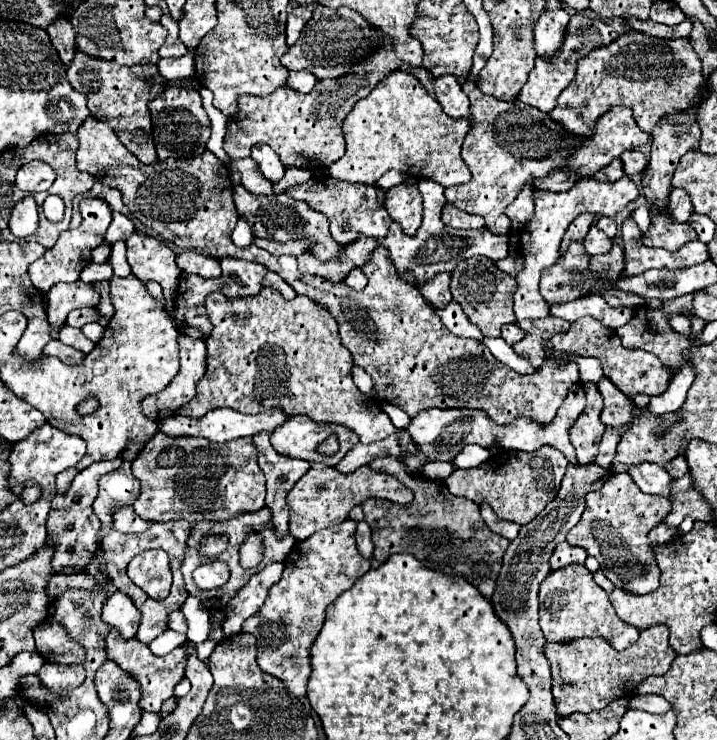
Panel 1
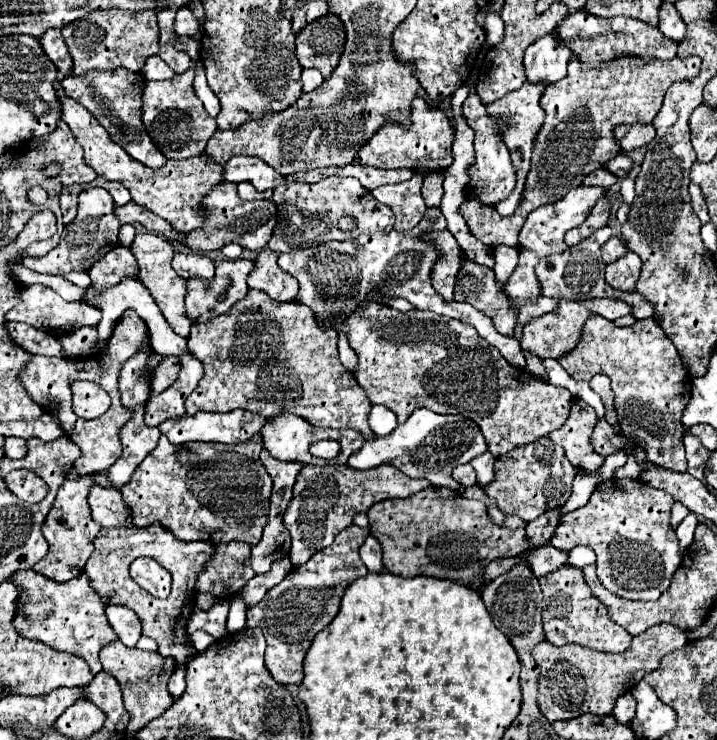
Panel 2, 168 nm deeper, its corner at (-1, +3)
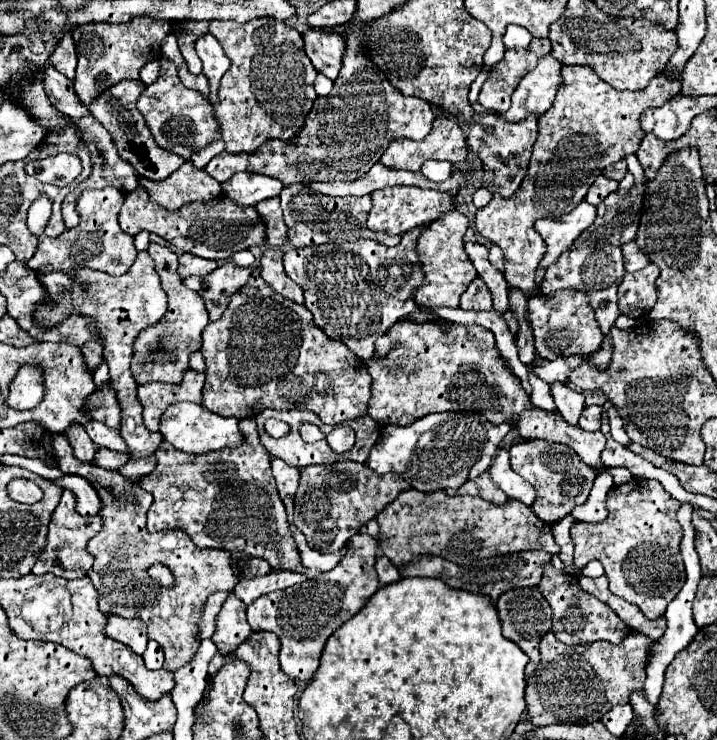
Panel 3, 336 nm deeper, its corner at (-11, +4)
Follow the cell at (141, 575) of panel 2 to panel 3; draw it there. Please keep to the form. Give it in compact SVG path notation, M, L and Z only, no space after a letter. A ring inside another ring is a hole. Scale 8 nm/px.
M151 565L147 569L147 573L161 585L161 587L171 587L171 583L175 583L175 577L171 575L171 571L167 571L167 567L163 565Z

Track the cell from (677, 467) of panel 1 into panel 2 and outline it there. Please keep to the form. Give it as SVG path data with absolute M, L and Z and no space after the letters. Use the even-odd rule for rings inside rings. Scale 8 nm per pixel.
M591 316L589 324L585 324L581 344L559 358L559 364L573 380L589 382L595 374L609 376L621 434L643 448L651 464L673 472L687 472L683 448L685 426L681 416L691 398L691 378L683 368L673 342L657 328L653 318L635 320L633 326L619 328L601 316Z

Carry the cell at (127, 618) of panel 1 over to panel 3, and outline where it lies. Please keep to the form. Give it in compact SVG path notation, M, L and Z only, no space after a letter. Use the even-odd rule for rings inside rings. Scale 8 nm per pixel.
M113 615L107 623L107 635L131 647L137 655L143 655L147 647L147 623L141 619L123 619L121 615Z

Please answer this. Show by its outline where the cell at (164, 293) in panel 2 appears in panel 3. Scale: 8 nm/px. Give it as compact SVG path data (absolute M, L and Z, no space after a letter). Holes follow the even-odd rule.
M149 243L149 255L155 261L155 271L161 277L161 285L169 297L169 307L165 317L143 331L135 341L135 355L131 361L131 369L137 383L149 383L149 381L167 381L167 383L179 383L183 373L189 369L189 353L197 351L201 347L201 331L209 323L207 309L197 291L191 291L183 287L183 279L177 273L179 259L177 255L163 245Z

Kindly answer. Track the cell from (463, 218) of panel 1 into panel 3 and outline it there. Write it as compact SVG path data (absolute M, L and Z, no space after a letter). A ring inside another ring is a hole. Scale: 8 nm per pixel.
M565 65L561 71L563 85L555 95L555 103L539 117L539 137L519 191L511 199L491 199L475 217L475 229L481 237L503 251L507 283L527 295L537 289L533 275L545 251L545 243L535 235L533 223L541 217L557 219L575 209L607 165L633 155L645 135L639 125L639 115L647 107L661 107L667 99L679 95L683 79L683 75L667 77L659 73L641 91L619 91L603 83L591 67Z

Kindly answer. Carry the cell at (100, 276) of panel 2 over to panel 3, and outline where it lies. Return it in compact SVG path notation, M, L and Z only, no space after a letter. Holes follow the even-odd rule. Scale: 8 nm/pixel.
M141 251L135 263L129 267L129 271L119 277L93 271L93 269L79 269L79 271L69 271L69 273L43 273L39 275L39 281L47 289L47 299L49 295L59 295L61 289L67 291L67 295L63 297L65 313L75 309L95 319L99 333L103 335L103 359L109 365L111 383L121 403L121 431L119 433L127 443L131 459L149 457L159 447L163 437L143 427L143 405L139 403L137 383L135 383L135 377L131 375L131 355L133 355L133 343L137 335L145 331L147 327L153 327L155 323L159 323L159 319L167 311L167 295L163 291L163 285L159 283L159 275L153 267L151 255L147 251Z

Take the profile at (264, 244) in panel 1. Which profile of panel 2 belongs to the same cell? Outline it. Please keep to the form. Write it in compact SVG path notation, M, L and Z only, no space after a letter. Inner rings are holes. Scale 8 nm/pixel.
M331 176L323 178L317 184L301 184L301 182L285 182L273 190L273 194L285 194L285 208L291 208L293 212L303 212L305 216L293 216L295 222L289 222L289 228L285 234L273 234L267 248L273 252L291 252L301 246L311 246L311 244L325 244L329 240L347 240L347 238L357 238L359 234L373 234L373 232L389 232L393 228L393 212L391 208L379 204L373 200L371 192L361 188L359 180L353 178L341 178L341 176ZM351 216L355 220L355 228L351 232L341 230L339 218Z

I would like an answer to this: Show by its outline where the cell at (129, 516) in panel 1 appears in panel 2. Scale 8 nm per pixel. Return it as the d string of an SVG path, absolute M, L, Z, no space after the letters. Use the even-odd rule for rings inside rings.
M93 486L89 490L87 502L91 508L91 516L99 526L111 528L113 524L131 524L129 506L123 502L119 490Z

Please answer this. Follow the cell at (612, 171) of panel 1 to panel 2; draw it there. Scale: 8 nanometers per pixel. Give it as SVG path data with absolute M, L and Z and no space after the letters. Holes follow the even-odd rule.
M599 168L597 172L591 172L589 176L585 176L583 184L585 186L599 186L599 188L611 190L617 184L617 178L611 172L605 172L605 168Z

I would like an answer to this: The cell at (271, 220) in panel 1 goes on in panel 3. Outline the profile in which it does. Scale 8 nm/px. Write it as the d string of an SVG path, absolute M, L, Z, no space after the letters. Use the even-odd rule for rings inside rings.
M137 187L135 191L125 195L125 203L119 213L119 225L125 233L137 235L139 231L149 231L155 235L161 235L181 251L193 253L197 257L205 259L229 259L235 251L249 249L249 247L261 247L265 245L265 223L263 217L257 213L255 207L239 207L237 203L231 203L227 195L221 195L213 201L195 201L183 207L183 211L167 211L165 207L159 207L149 201L149 195L143 187Z

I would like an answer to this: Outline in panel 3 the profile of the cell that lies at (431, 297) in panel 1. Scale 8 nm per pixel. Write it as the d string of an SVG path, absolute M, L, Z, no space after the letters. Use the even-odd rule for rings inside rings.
M457 205L441 215L435 223L431 223L417 241L417 251L423 263L425 283L415 291L415 303L419 307L459 307L459 297L467 289L467 285L475 279L477 271L469 263L469 257L463 249L463 219L467 219Z

